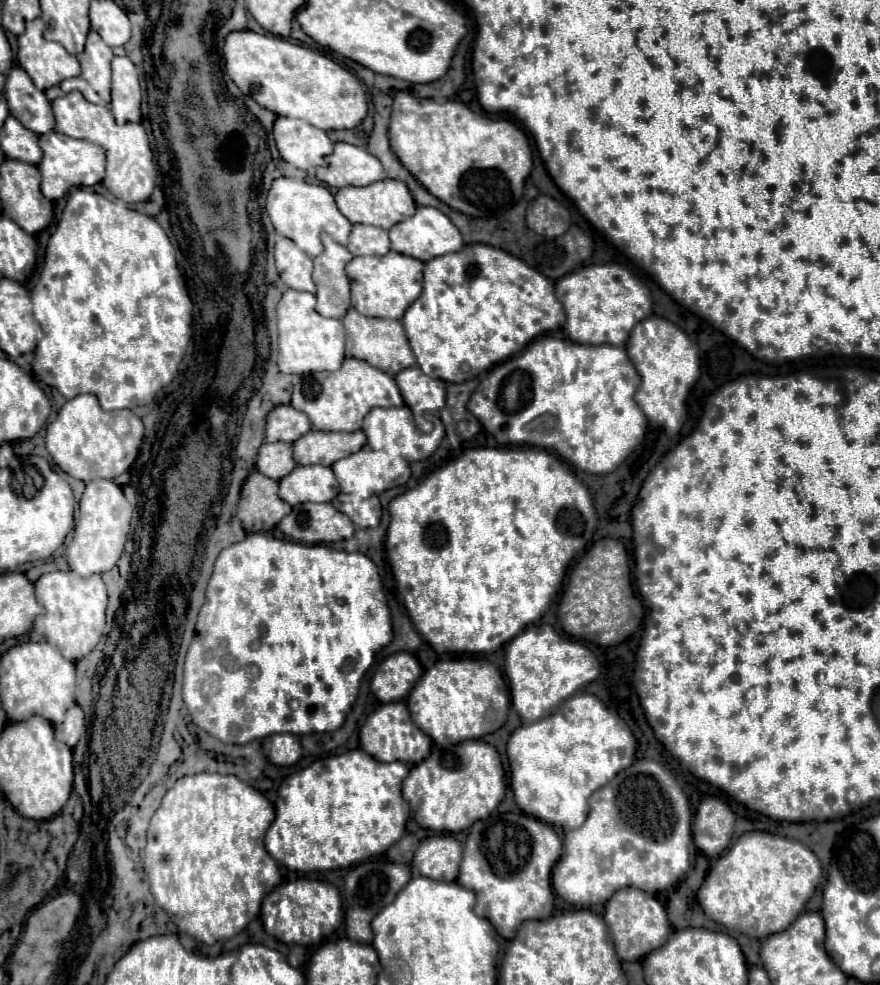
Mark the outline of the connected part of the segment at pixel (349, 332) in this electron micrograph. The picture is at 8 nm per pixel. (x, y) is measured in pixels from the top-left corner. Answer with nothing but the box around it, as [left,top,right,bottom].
[344,308,416,376]

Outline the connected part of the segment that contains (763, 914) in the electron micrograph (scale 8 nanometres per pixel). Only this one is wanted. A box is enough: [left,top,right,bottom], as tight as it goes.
[698,832,820,938]

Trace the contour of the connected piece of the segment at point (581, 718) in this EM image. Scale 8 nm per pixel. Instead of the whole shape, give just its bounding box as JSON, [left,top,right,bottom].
[508,692,636,830]

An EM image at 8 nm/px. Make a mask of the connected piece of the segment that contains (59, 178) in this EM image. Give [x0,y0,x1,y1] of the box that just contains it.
[38,132,106,200]

